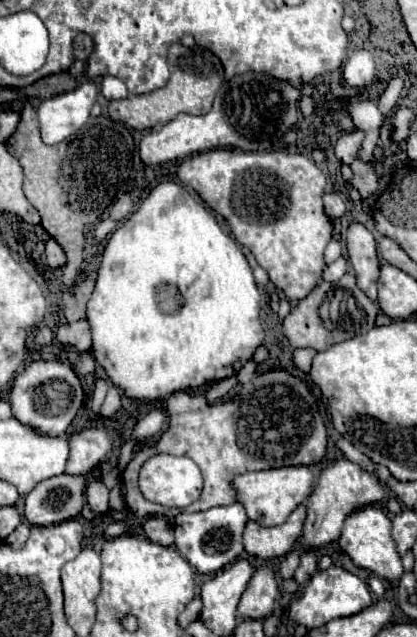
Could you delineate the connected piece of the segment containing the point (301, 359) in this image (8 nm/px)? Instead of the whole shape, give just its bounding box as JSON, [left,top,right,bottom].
[293,348,317,374]

